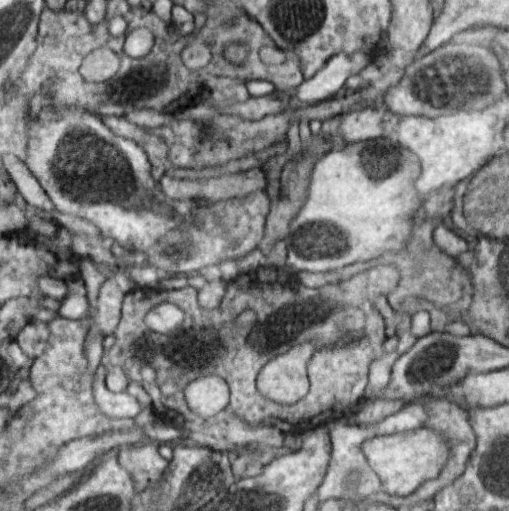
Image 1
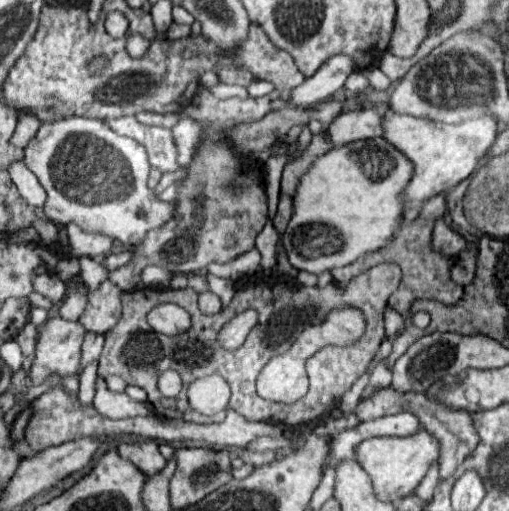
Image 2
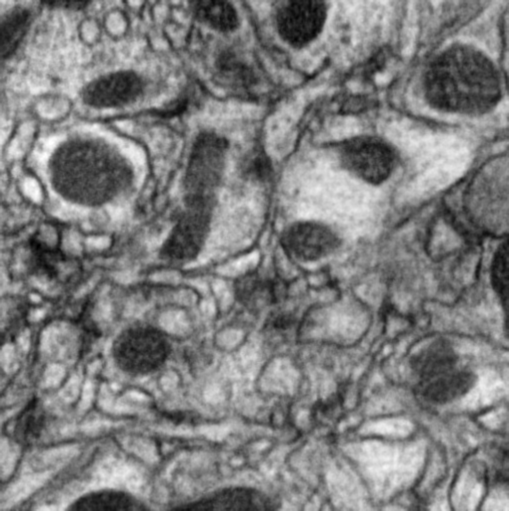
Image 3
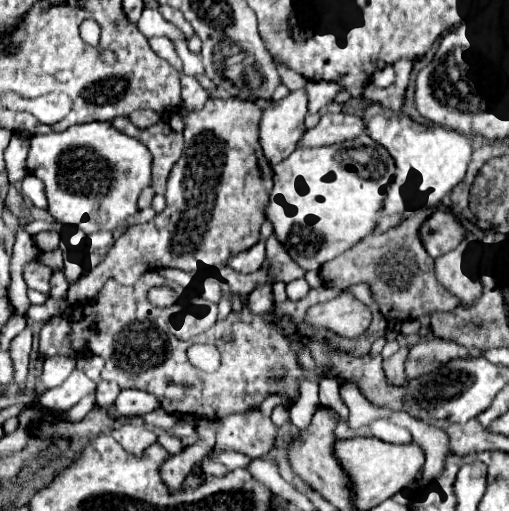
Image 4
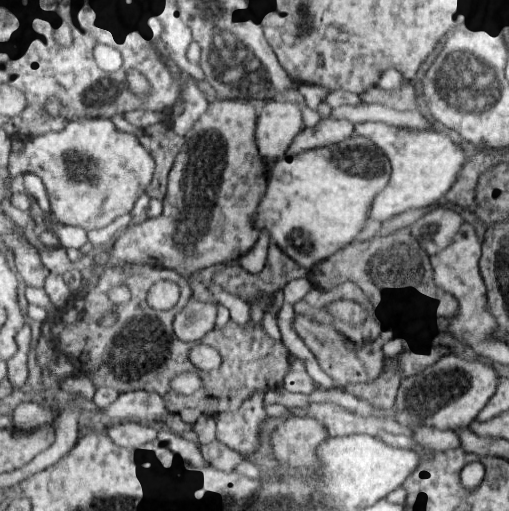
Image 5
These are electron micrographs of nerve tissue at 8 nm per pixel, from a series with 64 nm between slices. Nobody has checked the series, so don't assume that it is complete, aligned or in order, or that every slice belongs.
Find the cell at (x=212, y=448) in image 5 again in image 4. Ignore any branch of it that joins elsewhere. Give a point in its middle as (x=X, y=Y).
(x=233, y=461)

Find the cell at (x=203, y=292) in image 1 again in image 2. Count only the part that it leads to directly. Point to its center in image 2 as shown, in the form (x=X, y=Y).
(x=209, y=303)

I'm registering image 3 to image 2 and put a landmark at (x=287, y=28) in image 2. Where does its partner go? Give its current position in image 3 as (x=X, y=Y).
(x=287, y=28)

